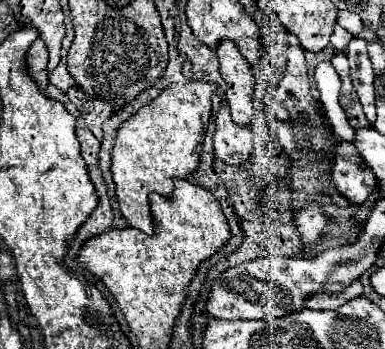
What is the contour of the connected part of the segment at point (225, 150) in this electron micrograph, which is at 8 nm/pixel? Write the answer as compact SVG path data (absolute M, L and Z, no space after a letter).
M226 102L220 104L214 132L214 152L226 164L244 164L252 154L254 132L250 126L234 124Z

